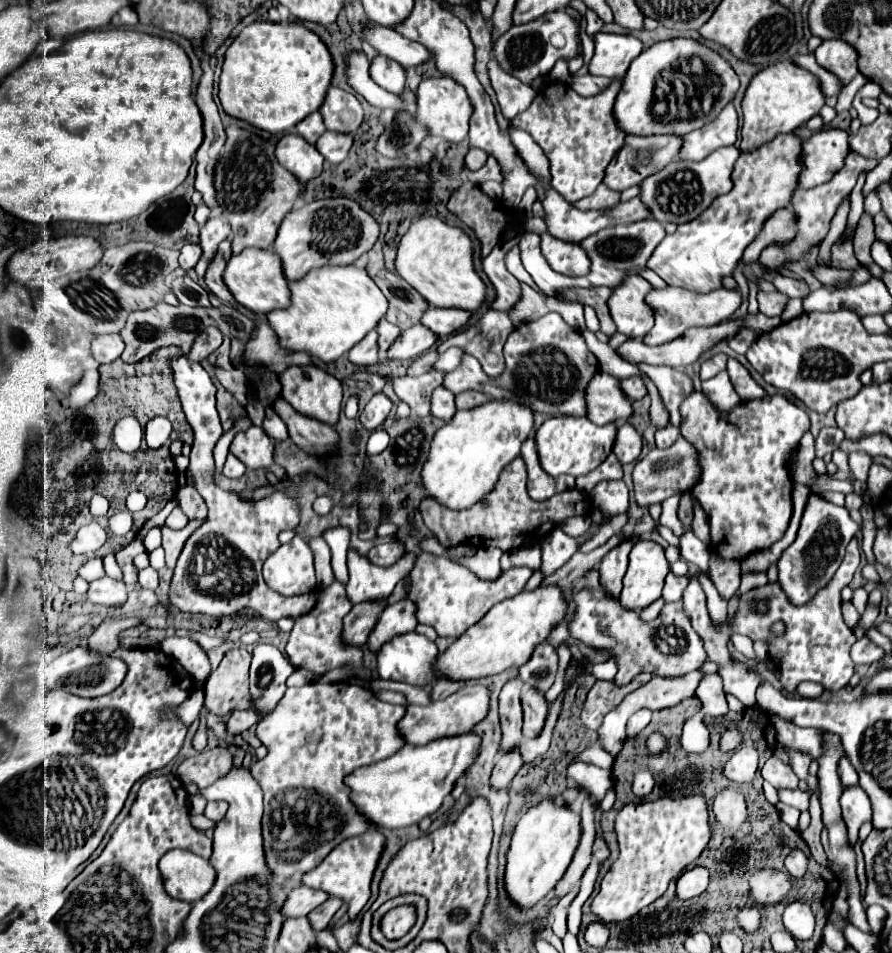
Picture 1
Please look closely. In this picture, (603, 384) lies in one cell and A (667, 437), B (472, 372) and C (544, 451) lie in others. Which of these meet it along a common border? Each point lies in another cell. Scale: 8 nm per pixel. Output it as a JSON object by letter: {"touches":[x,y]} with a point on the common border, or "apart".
{"A":"apart","B":{"touches":[585,393]},"C":{"touches":[599,424]}}

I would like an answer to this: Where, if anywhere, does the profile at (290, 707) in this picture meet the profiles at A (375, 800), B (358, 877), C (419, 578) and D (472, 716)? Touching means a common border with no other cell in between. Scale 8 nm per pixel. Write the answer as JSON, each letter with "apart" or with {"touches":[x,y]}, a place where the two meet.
{"A":{"touches":[350,788]},"B":{"touches":[337,845]},"C":"apart","D":{"touches":[398,726]}}

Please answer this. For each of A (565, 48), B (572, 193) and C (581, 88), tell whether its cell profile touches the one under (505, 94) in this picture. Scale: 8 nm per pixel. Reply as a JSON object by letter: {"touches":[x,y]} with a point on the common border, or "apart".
{"A":{"touches":[508,72]},"B":{"touches":[526,108]},"C":"apart"}

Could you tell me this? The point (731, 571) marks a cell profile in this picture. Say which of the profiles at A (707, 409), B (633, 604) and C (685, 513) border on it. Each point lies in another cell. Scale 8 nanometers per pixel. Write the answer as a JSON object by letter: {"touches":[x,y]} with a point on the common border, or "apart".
{"A":{"touches":[725,558]},"B":"apart","C":"apart"}

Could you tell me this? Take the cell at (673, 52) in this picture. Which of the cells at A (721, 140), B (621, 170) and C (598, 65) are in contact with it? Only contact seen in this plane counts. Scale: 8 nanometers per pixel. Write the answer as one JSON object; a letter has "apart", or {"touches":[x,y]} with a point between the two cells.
{"A":{"touches":[708,122]},"B":{"touches":[654,134]},"C":{"touches":[631,62]}}

